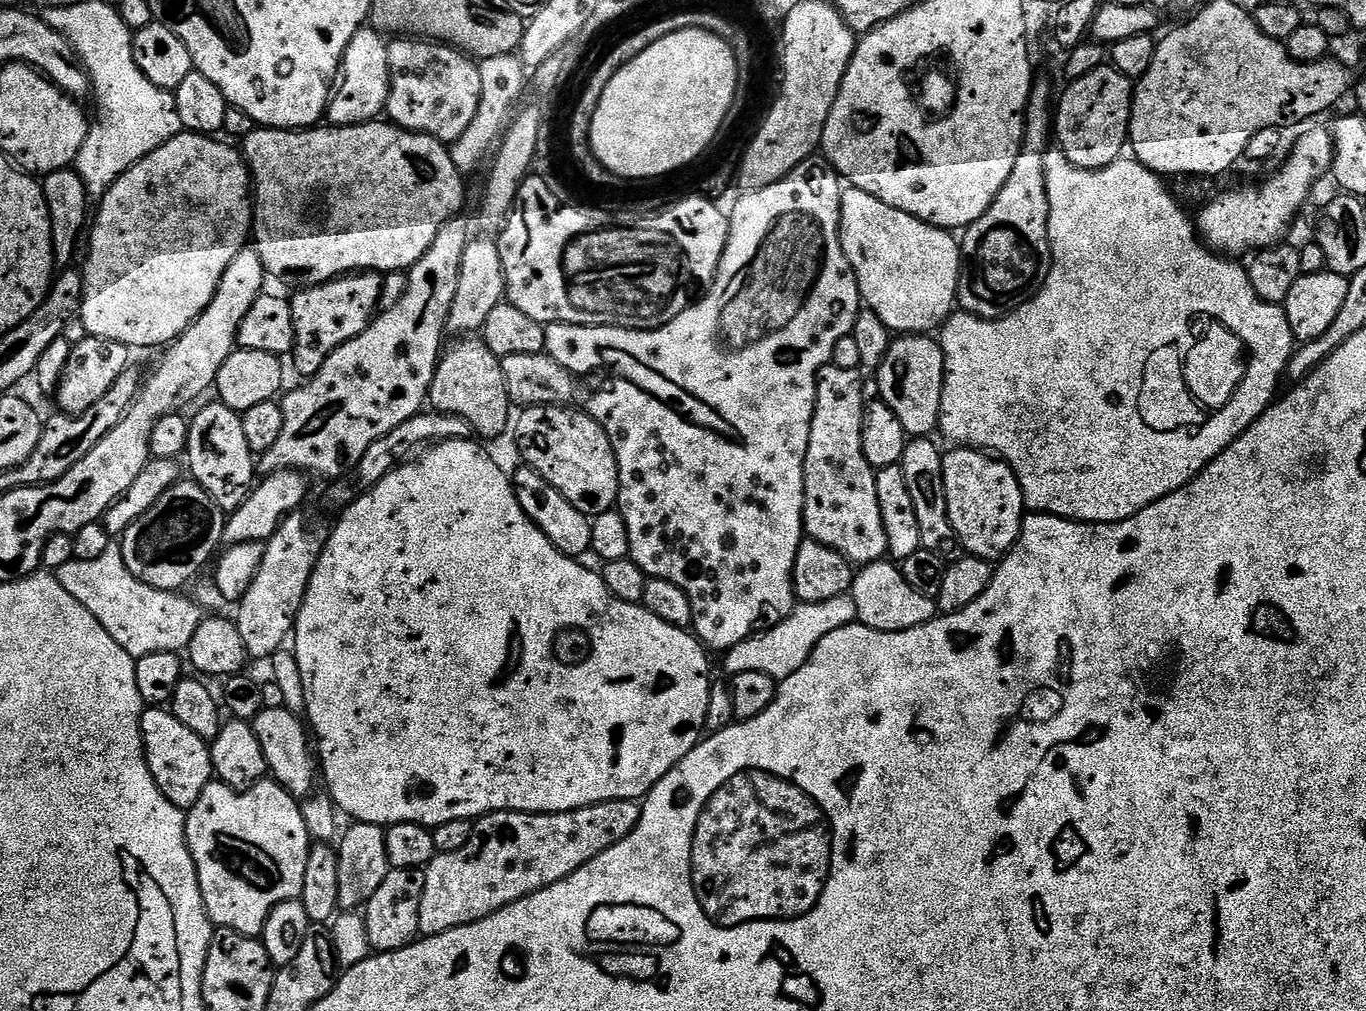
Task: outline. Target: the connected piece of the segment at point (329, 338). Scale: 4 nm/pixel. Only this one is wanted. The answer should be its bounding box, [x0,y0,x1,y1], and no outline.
[290,272,381,378]

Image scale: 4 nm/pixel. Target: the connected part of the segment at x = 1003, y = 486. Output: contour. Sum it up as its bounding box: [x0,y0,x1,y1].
[943,447,1026,561]

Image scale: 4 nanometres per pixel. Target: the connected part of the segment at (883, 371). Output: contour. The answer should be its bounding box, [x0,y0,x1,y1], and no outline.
[874,334,944,438]

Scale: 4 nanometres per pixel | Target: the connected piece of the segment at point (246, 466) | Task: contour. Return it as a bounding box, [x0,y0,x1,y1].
[186,404,258,514]

